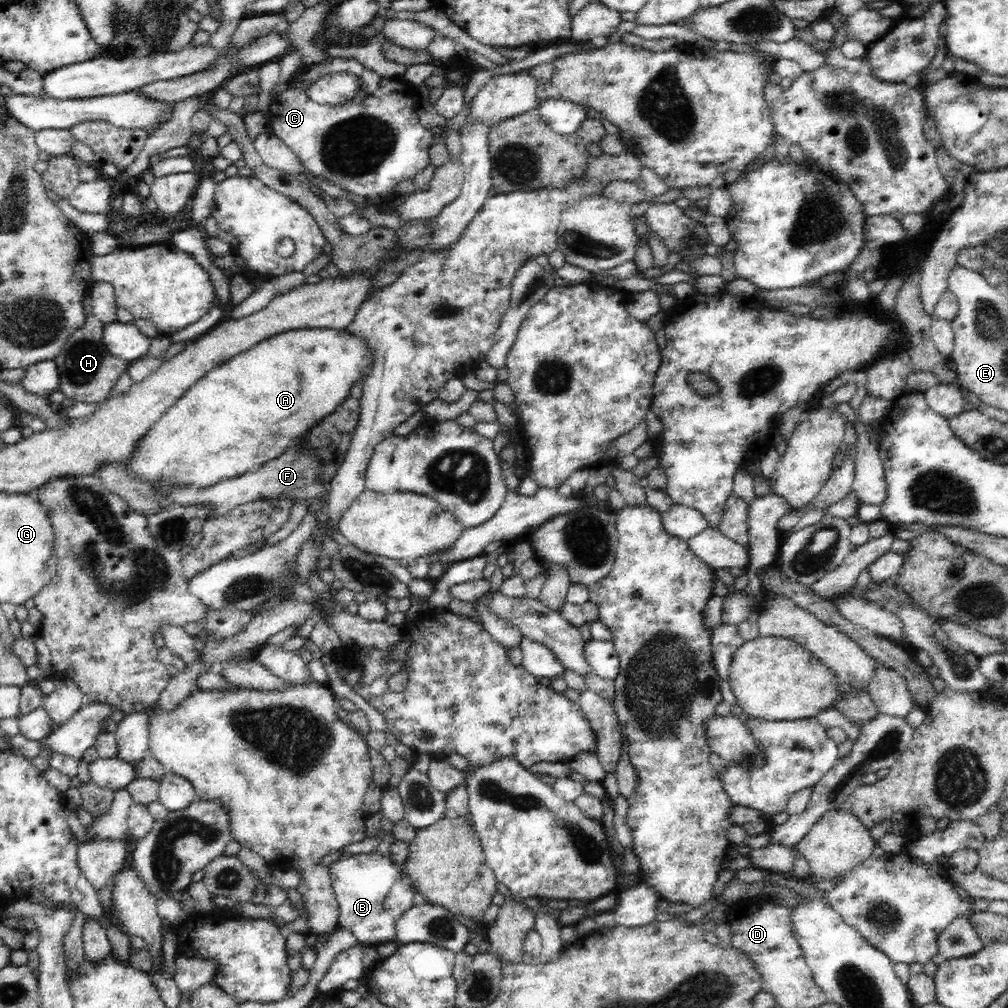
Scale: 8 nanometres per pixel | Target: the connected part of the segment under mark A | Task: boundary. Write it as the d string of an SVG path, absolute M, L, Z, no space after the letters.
M301 329L275 335L204 374L150 427L130 458L122 463L134 477L150 484L160 481L198 488L258 470L304 439L322 418L334 412L350 396L352 384L363 381L372 361L366 341L346 333L346 329Z

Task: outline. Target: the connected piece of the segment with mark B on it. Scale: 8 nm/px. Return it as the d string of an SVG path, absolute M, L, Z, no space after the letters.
M368 852L342 855L328 867L340 909L338 925L350 930L358 943L376 946L395 941L396 921L418 903L415 890L404 881L401 866L380 853Z

